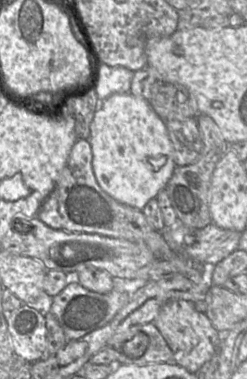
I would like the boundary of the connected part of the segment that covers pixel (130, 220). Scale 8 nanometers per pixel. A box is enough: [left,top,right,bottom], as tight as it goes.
[37,139,190,260]

